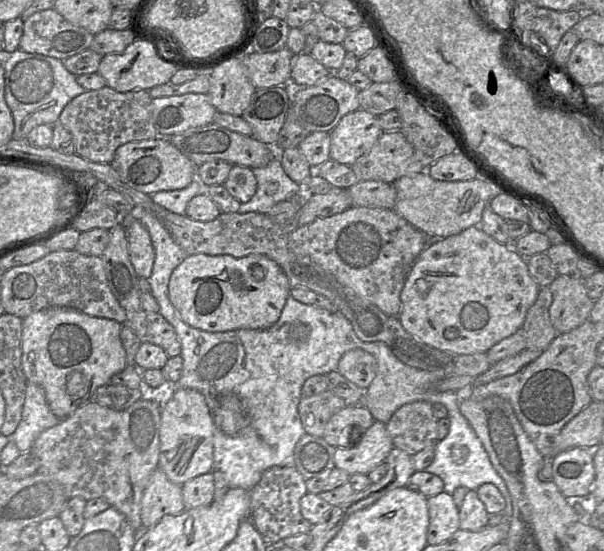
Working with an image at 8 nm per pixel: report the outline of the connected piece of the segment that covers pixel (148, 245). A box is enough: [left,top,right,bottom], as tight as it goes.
[126,220,155,279]

